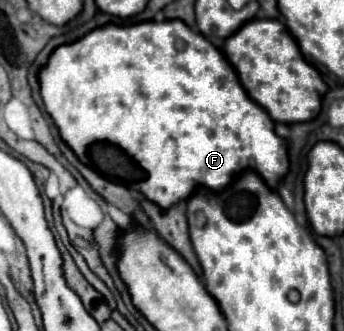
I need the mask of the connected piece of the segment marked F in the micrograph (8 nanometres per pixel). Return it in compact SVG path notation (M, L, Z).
M182 20L140 22L140 24L132 24L132 26L106 24L102 28L96 28L90 34L86 34L84 38L80 38L78 42L64 44L52 52L48 64L40 70L40 90L42 90L44 106L46 106L48 114L52 116L52 120L56 122L62 140L74 150L74 154L80 158L80 162L84 162L86 166L96 170L106 180L112 180L116 184L124 184L130 190L142 192L148 200L152 200L160 208L170 208L180 200L188 200L192 196L192 192L196 192L198 188L208 188L210 192L220 192L244 170L256 172L258 176L264 178L264 182L272 190L276 190L280 180L290 170L288 146L286 146L286 140L274 132L274 120L268 116L268 112L264 108L260 108L256 102L250 100L250 96L244 92L244 88L236 76L236 70L230 66L228 60L224 60L224 54L212 42L208 42L202 34L194 34Z

